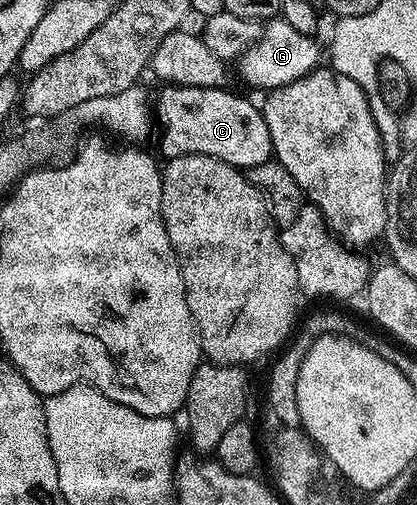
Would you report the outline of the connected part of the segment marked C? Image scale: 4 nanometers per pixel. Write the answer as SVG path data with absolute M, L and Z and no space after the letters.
M171 84L162 87L162 92L157 96L157 114L155 110L155 122L161 127L161 152L165 158L172 158L175 156L210 156L216 160L222 160L232 166L232 168L240 168L248 170L259 166L263 162L267 162L273 156L273 143L271 142L271 134L267 130L267 122L265 121L265 113L260 107L257 108L249 100L244 100L241 96L236 96L235 93L229 92L224 88L188 88L187 86L179 86L178 84Z

